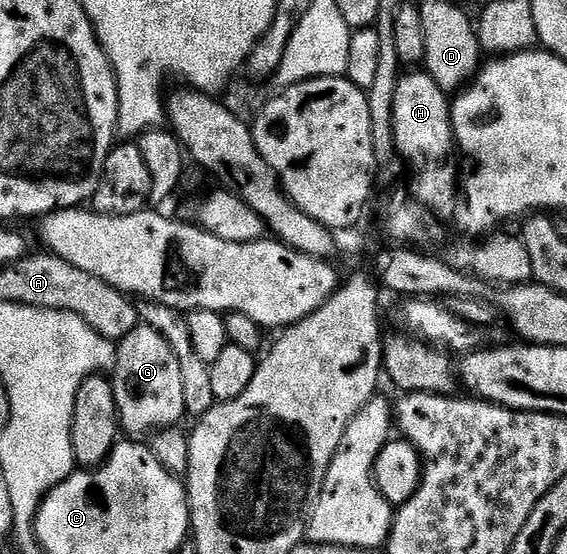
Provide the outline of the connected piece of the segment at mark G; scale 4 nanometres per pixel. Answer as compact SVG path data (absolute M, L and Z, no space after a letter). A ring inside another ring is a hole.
M138 323L127 338L117 344L117 360L111 369L117 403L117 418L122 433L145 438L166 428L175 428L186 419L183 406L183 377L179 362L159 330ZM146 435L146 436L145 436Z

